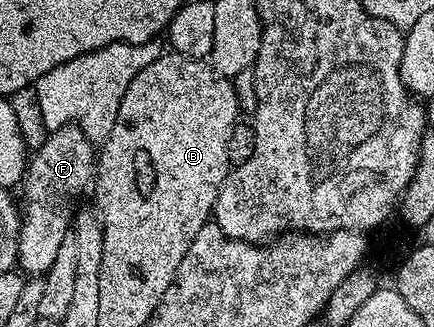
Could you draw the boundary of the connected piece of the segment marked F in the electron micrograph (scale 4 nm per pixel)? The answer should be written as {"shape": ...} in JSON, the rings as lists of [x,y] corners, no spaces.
{"shape":[[[67,126],[60,129],[56,129],[49,133],[47,140],[40,148],[29,157],[28,167],[26,175],[24,177],[24,185],[26,184],[26,212],[24,208],[24,219],[21,221],[18,229],[18,263],[17,267],[21,269],[23,273],[38,276],[45,274],[46,271],[52,266],[52,261],[56,258],[56,253],[60,251],[60,242],[64,242],[64,238],[71,235],[72,225],[74,222],[74,214],[76,209],[79,207],[80,201],[78,201],[78,195],[82,191],[89,189],[92,184],[92,177],[96,171],[96,148],[92,141],[81,131],[77,126]]]}

